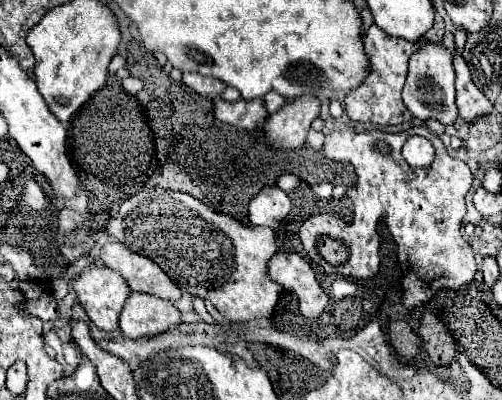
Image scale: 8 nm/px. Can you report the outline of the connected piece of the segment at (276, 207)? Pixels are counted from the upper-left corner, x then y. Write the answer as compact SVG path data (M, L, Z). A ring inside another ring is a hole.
M266 186L250 201L250 223L276 229L290 209L292 201L286 193L276 186Z

